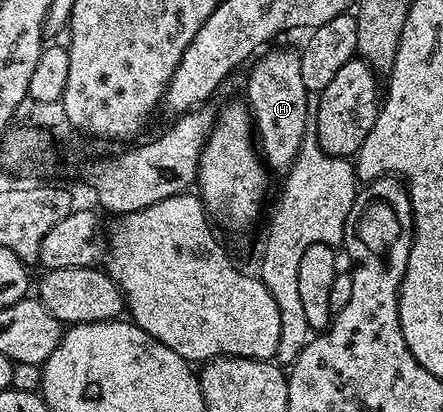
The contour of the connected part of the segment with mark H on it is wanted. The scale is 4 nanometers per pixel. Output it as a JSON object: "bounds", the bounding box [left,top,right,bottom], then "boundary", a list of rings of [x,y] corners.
{"bounds":[246,50,310,173],"boundary":[[[295,50],[272,51],[261,63],[255,63],[251,64],[252,72],[248,75],[246,106],[252,112],[258,150],[269,172],[287,173],[310,127],[310,92],[302,82],[300,56]]]}

